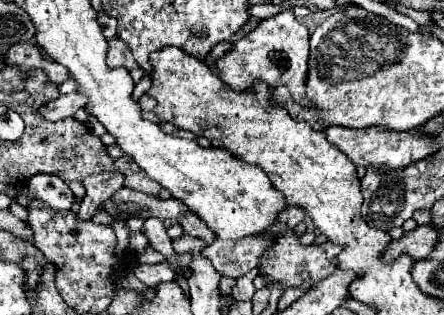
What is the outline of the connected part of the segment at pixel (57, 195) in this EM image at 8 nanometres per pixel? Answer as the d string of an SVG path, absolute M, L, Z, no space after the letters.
M35 174L29 178L29 192L19 194L17 200L19 204L27 206L31 198L43 200L47 206L55 210L72 210L75 203L71 188L59 176L53 174Z

